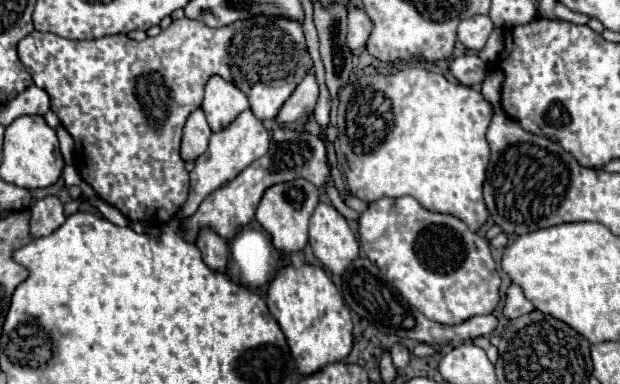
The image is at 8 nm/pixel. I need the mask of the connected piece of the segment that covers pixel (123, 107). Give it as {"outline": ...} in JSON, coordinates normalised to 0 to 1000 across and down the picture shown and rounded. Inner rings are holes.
{"outline":[[[411,42],[405,52],[382,52],[379,63],[369,63],[366,73],[334,73],[331,63],[321,63],[318,52],[279,52],[279,63],[263,78],[256,94],[250,99],[237,99],[231,109],[211,104],[205,89],[182,89],[182,94],[166,94],[166,99],[153,99],[153,104],[108,104],[98,99],[92,89],[73,89],[73,83],[50,83],[47,94],[40,94],[31,109],[31,156],[37,161],[37,172],[47,182],[56,224],[63,229],[76,229],[76,245],[82,255],[82,286],[95,302],[98,323],[108,333],[108,344],[118,354],[121,365],[121,406],[118,406],[118,427],[124,438],[124,448],[131,453],[131,464],[156,500],[156,510],[163,521],[169,521],[173,531],[185,536],[195,557],[205,563],[208,578],[231,578],[237,589],[263,589],[269,578],[276,578],[282,568],[282,557],[292,547],[292,536],[302,521],[302,495],[305,495],[305,448],[298,443],[298,422],[289,401],[289,380],[292,380],[292,349],[295,349],[295,323],[302,313],[302,302],[318,286],[324,276],[327,260],[327,229],[337,208],[340,193],[353,193],[366,208],[373,208],[382,229],[389,229],[398,255],[402,255],[402,276],[408,286],[408,297],[418,313],[431,313],[431,307],[444,307],[453,286],[453,276],[463,266],[463,255],[473,245],[473,234],[479,229],[479,219],[489,208],[489,198],[498,188],[498,177],[505,172],[505,156],[495,135],[492,120],[492,94],[489,94],[489,73],[482,57],[473,52],[456,52],[456,47],[427,47],[427,42]]]}

